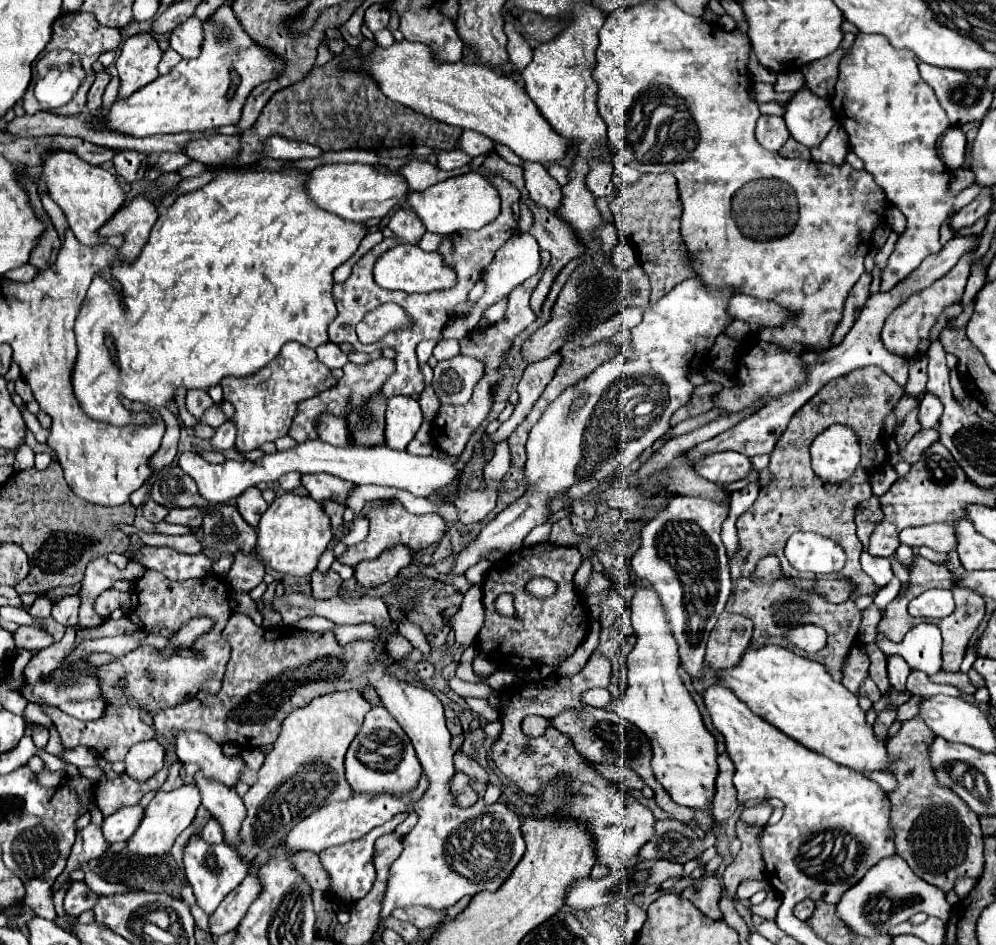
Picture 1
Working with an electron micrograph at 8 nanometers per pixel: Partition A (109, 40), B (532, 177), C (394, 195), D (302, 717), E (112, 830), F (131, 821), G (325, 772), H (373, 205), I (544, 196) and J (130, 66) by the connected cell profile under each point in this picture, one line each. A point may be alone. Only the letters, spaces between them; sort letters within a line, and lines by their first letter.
A
B I
C H
D G
E F
J

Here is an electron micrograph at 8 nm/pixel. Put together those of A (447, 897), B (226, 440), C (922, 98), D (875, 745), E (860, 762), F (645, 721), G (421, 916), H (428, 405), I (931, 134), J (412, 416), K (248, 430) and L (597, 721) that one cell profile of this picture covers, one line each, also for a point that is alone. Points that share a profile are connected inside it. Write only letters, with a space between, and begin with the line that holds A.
A
B
C I
D E
F
G
H
J
K
L

